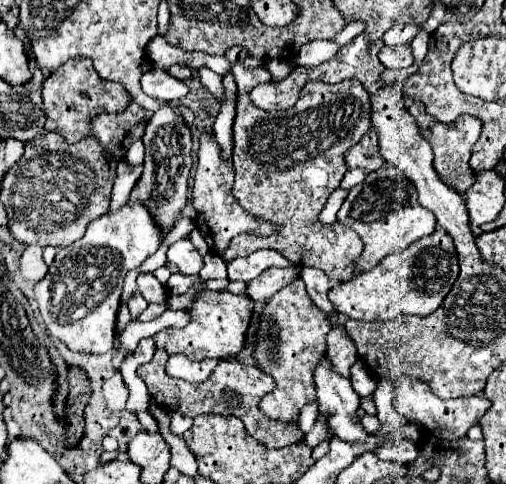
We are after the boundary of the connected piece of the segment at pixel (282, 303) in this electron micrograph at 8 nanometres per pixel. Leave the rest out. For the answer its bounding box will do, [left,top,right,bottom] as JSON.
[255,279,331,421]

